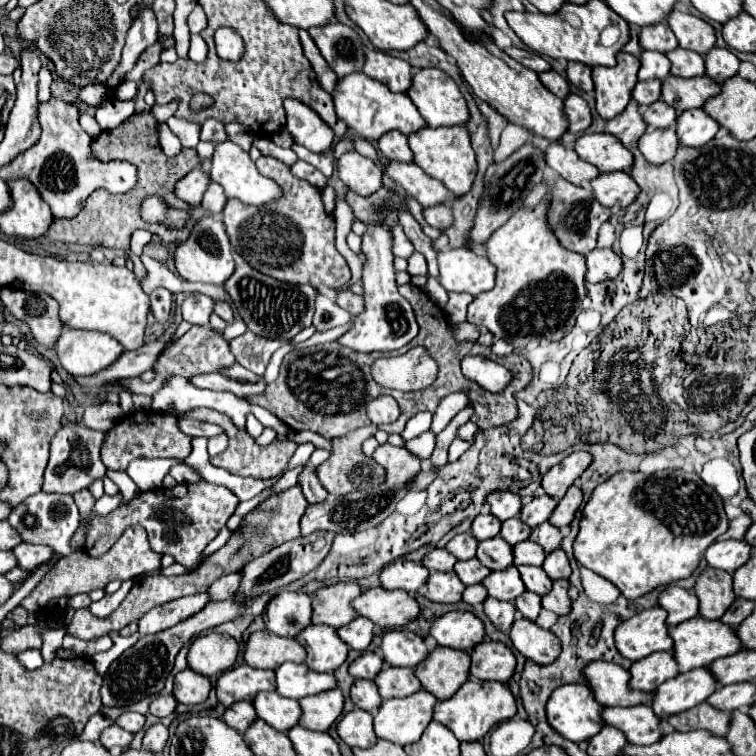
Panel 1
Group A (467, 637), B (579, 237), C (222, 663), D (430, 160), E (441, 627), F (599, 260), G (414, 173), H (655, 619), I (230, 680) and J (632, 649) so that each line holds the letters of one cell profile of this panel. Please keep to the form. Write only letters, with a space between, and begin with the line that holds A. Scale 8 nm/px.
A E
B
C
D
F
G
H J
I

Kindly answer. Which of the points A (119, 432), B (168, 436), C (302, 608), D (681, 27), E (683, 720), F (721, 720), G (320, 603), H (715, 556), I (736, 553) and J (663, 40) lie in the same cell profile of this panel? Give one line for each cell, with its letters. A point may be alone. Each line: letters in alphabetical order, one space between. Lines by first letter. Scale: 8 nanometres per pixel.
A B
C
D
E F
G
H I
J

